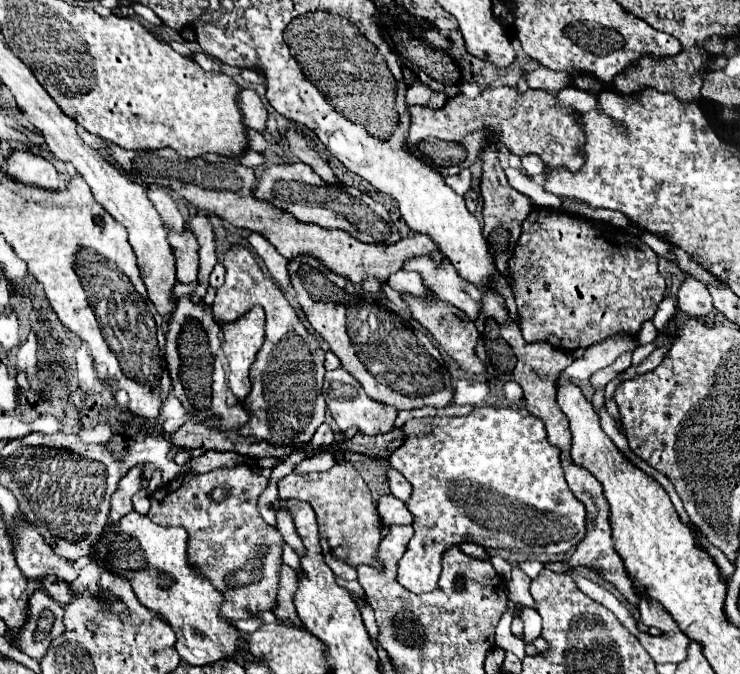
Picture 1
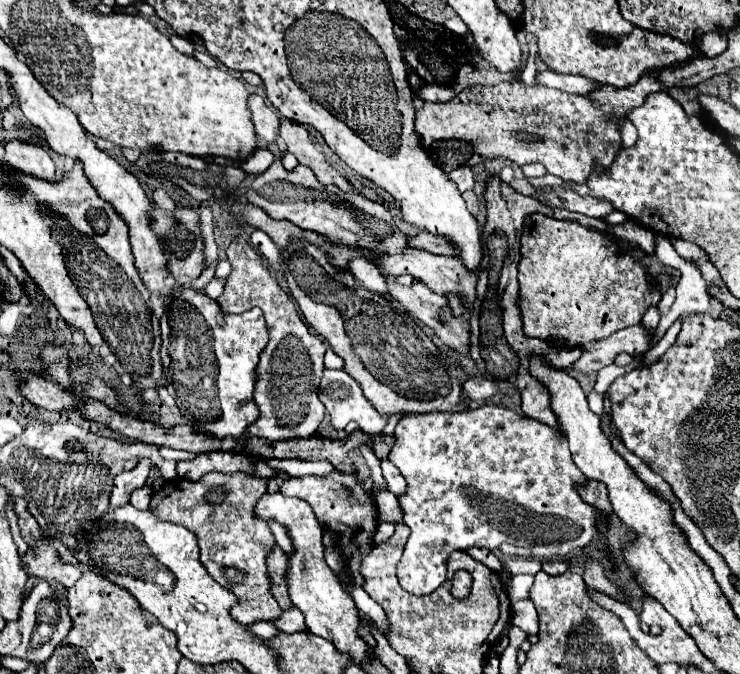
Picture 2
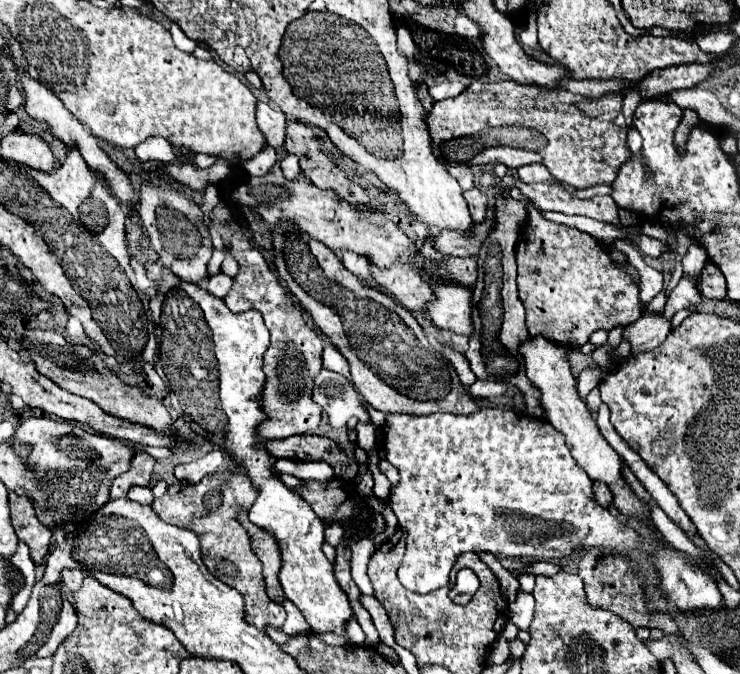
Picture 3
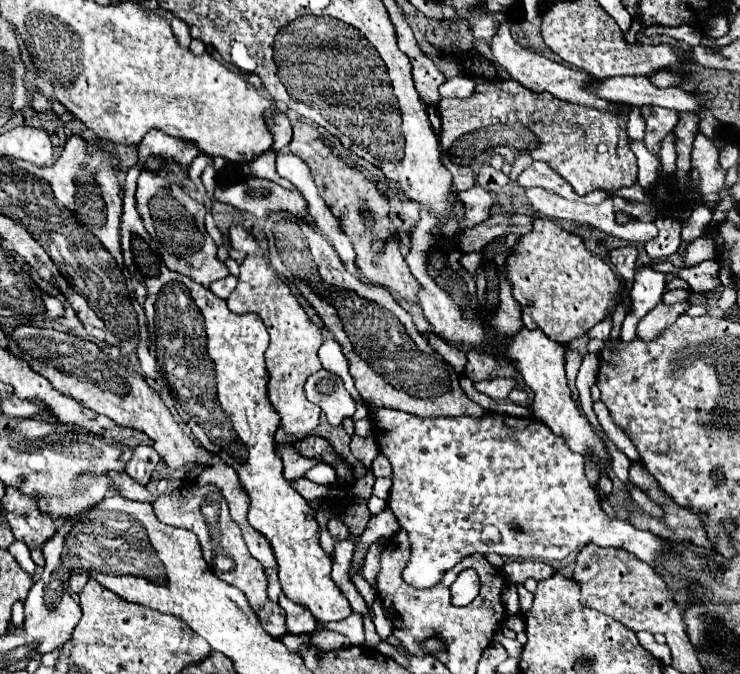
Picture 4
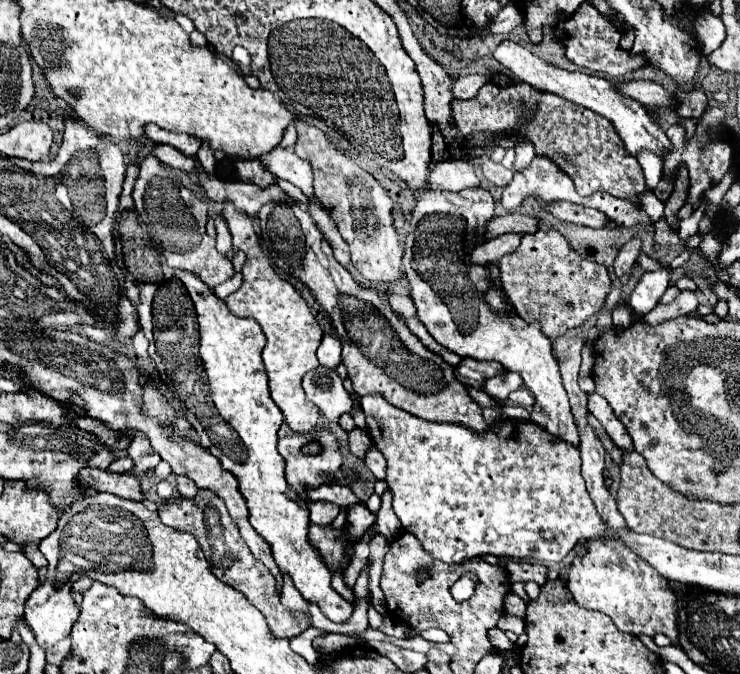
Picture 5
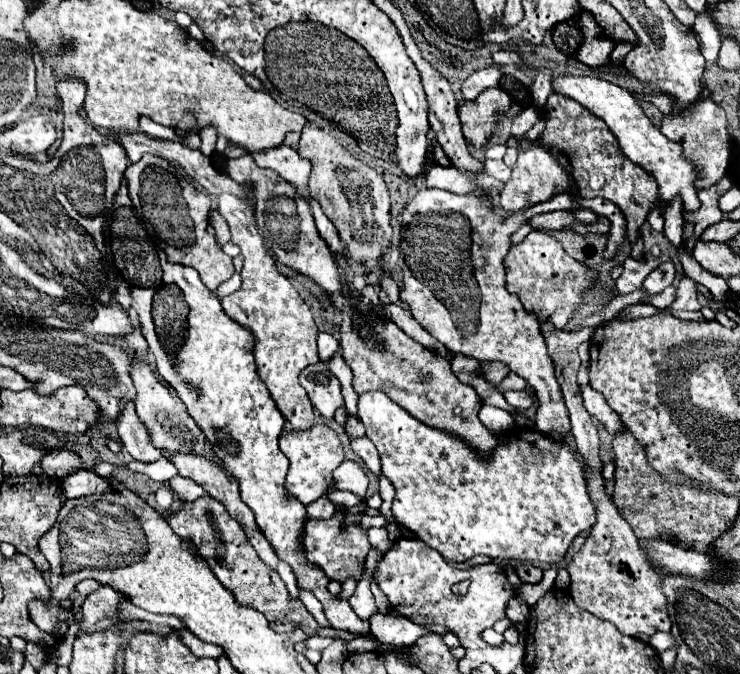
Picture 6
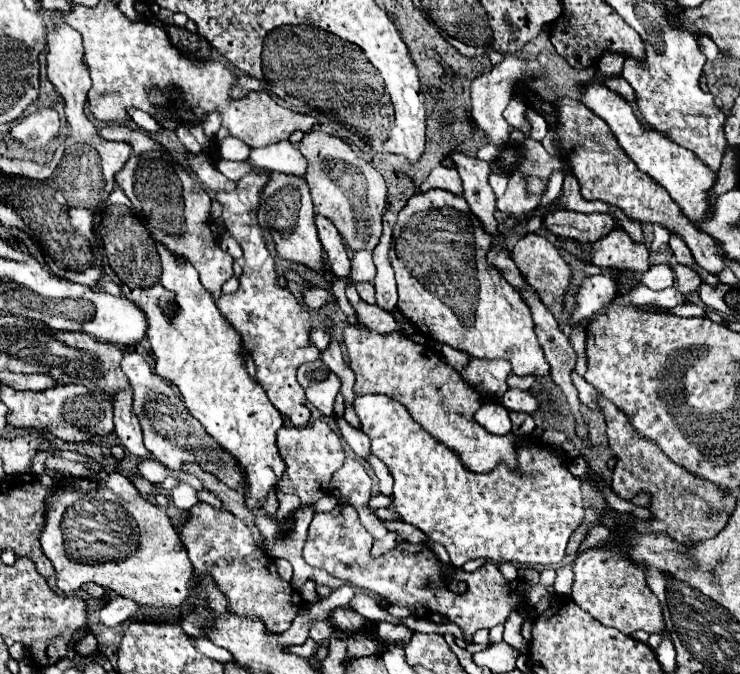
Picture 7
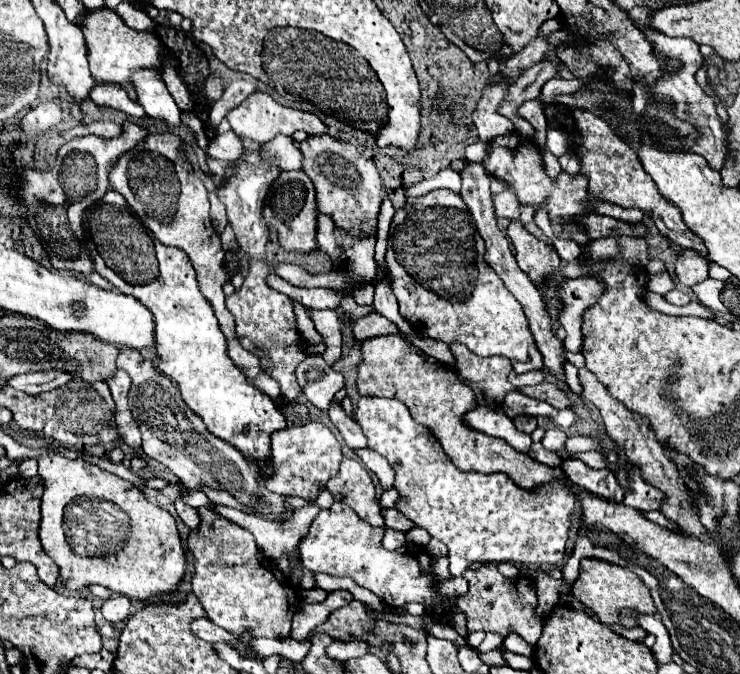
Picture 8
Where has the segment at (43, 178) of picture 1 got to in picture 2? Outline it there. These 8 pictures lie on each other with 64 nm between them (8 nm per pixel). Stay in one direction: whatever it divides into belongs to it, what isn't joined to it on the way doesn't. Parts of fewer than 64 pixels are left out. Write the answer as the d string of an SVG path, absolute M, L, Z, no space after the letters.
M10 140L4 146L4 162L20 172L28 172L32 176L44 178L44 180L56 180L54 174L54 160L50 154L42 148L42 144L22 142L22 140Z

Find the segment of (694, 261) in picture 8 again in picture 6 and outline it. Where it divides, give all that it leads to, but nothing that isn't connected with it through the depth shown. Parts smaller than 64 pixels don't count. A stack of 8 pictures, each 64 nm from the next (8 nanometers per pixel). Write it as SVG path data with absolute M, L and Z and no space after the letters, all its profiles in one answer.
M682 274L678 282L678 298L668 310L700 310L700 304L696 300L696 280Z

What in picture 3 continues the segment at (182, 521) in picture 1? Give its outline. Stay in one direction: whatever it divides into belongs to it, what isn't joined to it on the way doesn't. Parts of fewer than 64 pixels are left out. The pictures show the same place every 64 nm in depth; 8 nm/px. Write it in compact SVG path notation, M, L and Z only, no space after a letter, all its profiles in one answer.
M234 474L228 484L222 484L210 476L204 476L198 484L184 482L184 484L170 486L164 496L152 502L152 508L160 520L196 532L202 544L204 564L218 580L236 588L244 596L246 620L250 624L254 624L260 630L268 626L282 628L284 608L282 604L276 604L268 598L264 588L264 578L262 578L262 564L250 548L246 528L236 520L236 514L242 508L250 510L254 500L256 500L256 490L252 488L248 476L244 474Z

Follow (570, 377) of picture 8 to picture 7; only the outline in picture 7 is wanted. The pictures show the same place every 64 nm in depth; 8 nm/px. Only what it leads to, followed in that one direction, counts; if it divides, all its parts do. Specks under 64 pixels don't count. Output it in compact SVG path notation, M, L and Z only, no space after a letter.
M572 372L572 384L574 384L574 388L578 390L580 402L586 404L588 408L596 408L596 410L598 410L598 404L596 404L596 390L594 390L578 372Z

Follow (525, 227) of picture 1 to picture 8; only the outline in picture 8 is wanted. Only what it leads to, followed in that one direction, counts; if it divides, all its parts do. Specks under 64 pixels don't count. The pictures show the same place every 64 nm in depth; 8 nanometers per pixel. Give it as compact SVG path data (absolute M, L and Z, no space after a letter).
M514 220L508 230L506 236L510 238L512 246L514 246L514 258L520 266L522 272L526 272L532 282L542 284L544 280L548 280L548 270L556 268L560 264L560 258L556 254L556 250L540 240L536 240L532 234L528 234L528 230L524 228L520 220Z

